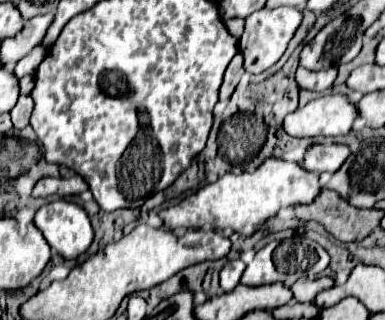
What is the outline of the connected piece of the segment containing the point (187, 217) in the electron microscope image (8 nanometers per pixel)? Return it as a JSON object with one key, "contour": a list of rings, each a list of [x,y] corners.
{"contour":[[[267,158],[255,172],[225,174],[215,184],[207,184],[178,204],[161,209],[159,216],[169,229],[201,228],[199,224],[211,224],[221,230],[229,228],[241,236],[251,236],[257,226],[273,218],[281,208],[311,204],[319,196],[319,192],[321,186],[317,174],[307,172],[297,162]]]}

